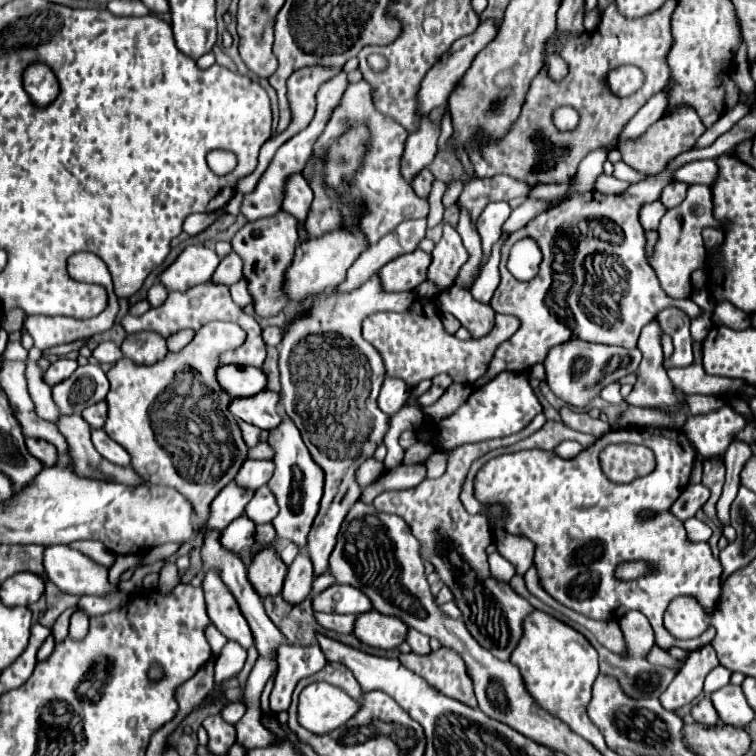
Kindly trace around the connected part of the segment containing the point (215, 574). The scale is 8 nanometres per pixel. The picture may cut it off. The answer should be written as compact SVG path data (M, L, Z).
M212 568L204 576L204 596L206 596L206 606L208 606L208 616L212 624L228 638L238 642L244 650L254 646L252 630L246 622L246 618L240 612L240 606L236 598L232 596L230 588L222 582L218 568Z

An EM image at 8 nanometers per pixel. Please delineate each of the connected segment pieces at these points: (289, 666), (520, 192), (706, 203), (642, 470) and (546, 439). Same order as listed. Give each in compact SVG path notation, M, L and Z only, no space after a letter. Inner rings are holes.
M318 644L314 646L282 646L278 660L278 674L274 678L274 688L270 694L272 712L288 710L294 686L304 676L312 676L322 670L326 656Z
M492 176L492 178L474 178L470 180L458 200L454 202L458 208L468 210L472 226L476 228L476 222L488 202L510 202L520 196L528 196L530 188L526 184L518 184L518 180L510 180L510 176Z
M692 184L688 188L686 200L670 208L658 226L658 242L650 254L650 266L654 268L664 292L674 298L688 298L690 296L690 274L704 266L706 250L702 237L702 224L714 216L714 194L712 188L706 184Z
M614 444L600 454L602 470L614 482L630 482L634 478L646 476L654 470L654 456L648 454L646 446L634 444Z
M546 420L546 424L534 432L532 436L528 436L526 440L520 440L512 446L506 446L506 448L498 448L498 450L492 450L488 452L490 458L498 456L498 454L504 454L504 452L518 452L518 450L528 450L528 448L542 448L542 450L554 450L560 442L564 440L576 440L580 442L584 448L590 448L598 438L592 436L592 434L582 434L578 430L572 430L570 426L566 426L564 422L554 422L554 420Z

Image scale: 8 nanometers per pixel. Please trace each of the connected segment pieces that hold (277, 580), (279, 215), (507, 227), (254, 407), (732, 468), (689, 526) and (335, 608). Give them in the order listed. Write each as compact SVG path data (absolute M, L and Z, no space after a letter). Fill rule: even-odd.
M274 546L260 550L254 556L252 564L248 566L248 580L262 598L280 594L284 576L286 576L286 564L280 560Z
M280 210L274 216L256 222L246 222L232 238L232 248L244 260L244 276L250 282L248 288L254 296L254 310L262 318L274 316L286 306L286 300L278 296L278 284L282 282L282 272L286 270L286 264L290 262L290 256L294 254L294 248L298 244L296 224L298 222L294 216L290 216L286 210Z
M528 198L522 206L518 206L518 208L510 214L510 218L508 218L508 220L504 222L504 226L502 226L502 232L508 236L508 234L520 230L534 214L542 212L542 208L546 208L548 204L552 204L552 202L542 202L542 200L530 200L530 198Z
M262 390L248 398L234 398L230 402L230 412L248 424L270 430L280 424L280 416L276 412L276 402L278 402L276 392Z
M732 442L730 448L724 454L724 464L726 464L726 482L722 496L716 504L718 520L722 526L730 526L730 504L736 498L736 492L740 488L740 470L744 468L746 460L750 458L750 446L744 442Z
M688 518L688 520L684 522L684 528L686 528L690 540L694 540L694 542L708 542L708 538L712 536L710 526L704 524L704 522L698 520L698 518Z
M332 584L312 600L314 612L328 612L328 614L364 614L372 610L370 600L358 592L358 588L350 588L346 584Z

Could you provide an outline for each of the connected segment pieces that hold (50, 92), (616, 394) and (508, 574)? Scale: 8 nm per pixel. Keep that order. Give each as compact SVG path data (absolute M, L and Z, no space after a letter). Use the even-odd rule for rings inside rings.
M42 62L28 64L24 68L22 80L24 80L24 90L28 92L32 104L38 108L50 106L60 94L60 86L54 72L50 70L50 66Z
M608 384L608 386L600 392L600 396L602 396L606 402L610 402L610 404L620 404L620 402L622 402L620 384Z
M496 552L488 556L488 562L490 562L490 574L500 582L508 582L516 574L514 566L508 560L504 560L500 554L496 554Z

